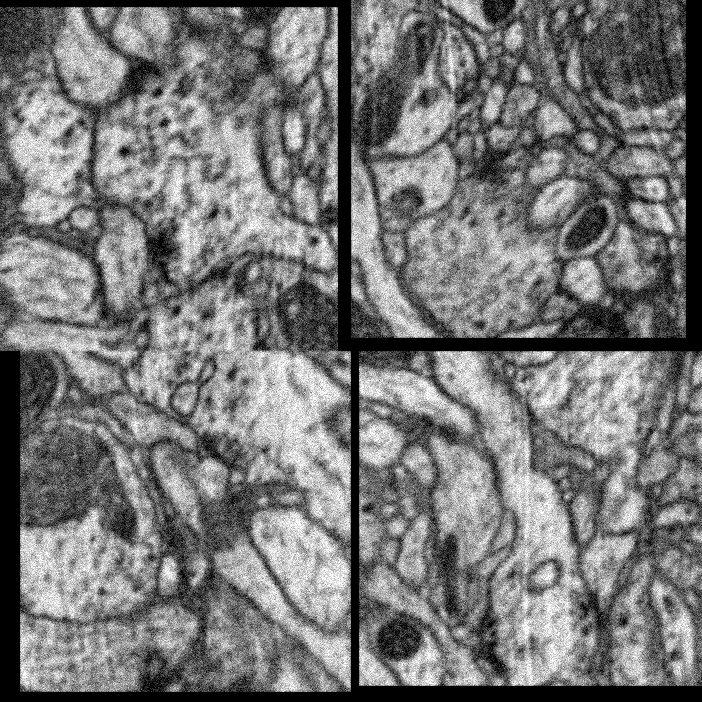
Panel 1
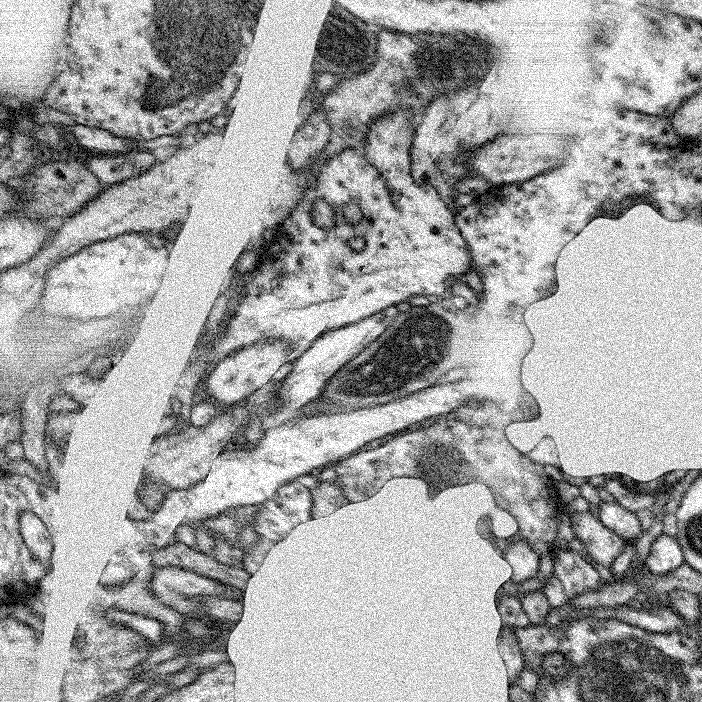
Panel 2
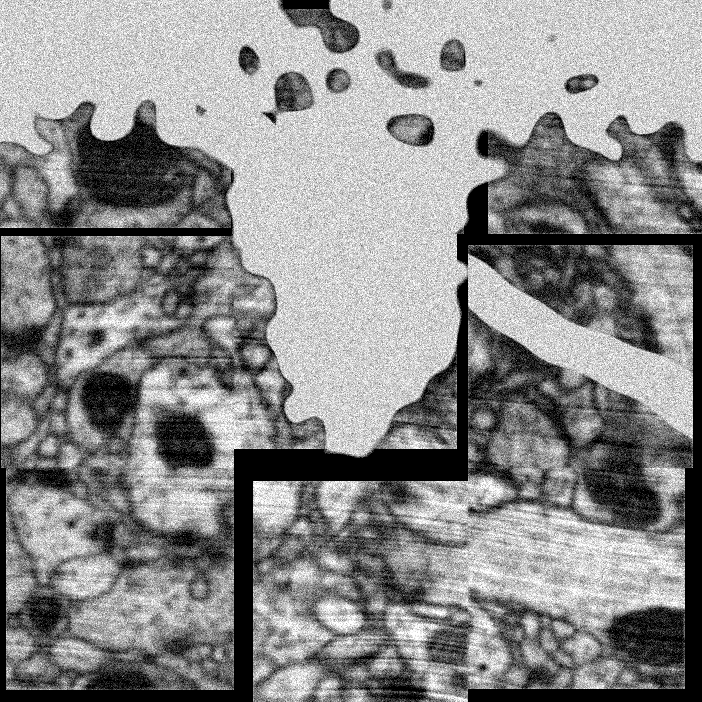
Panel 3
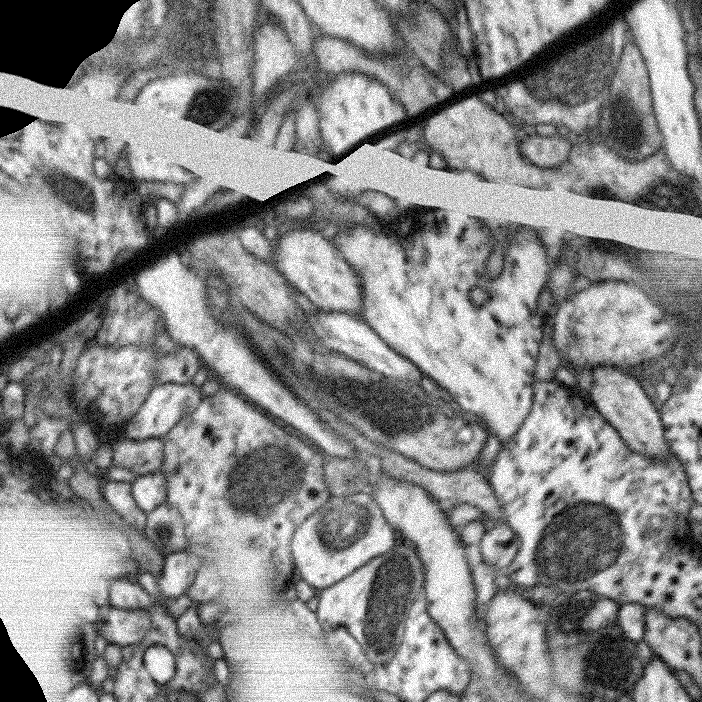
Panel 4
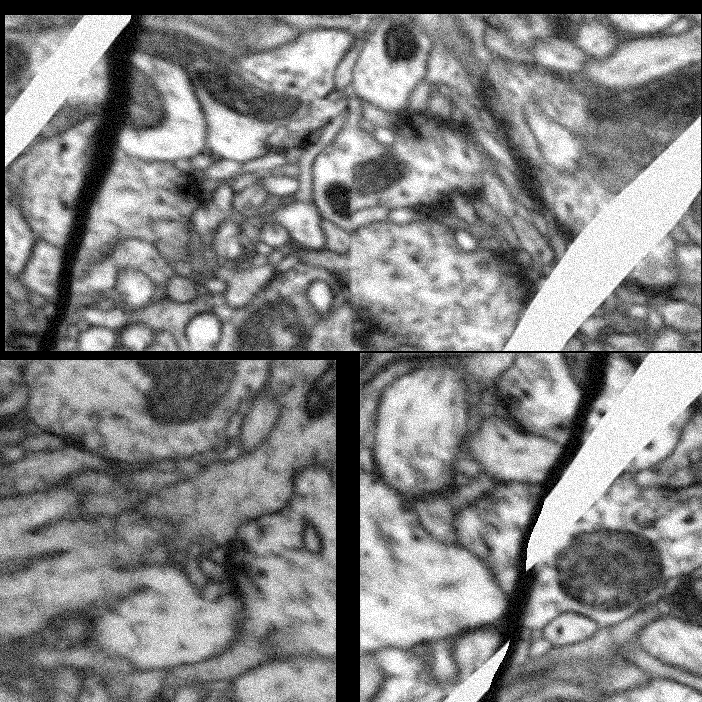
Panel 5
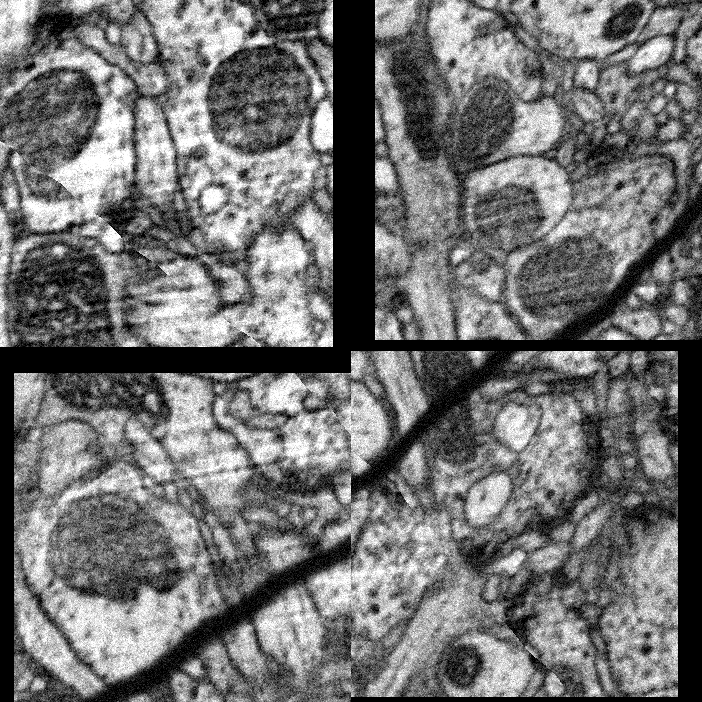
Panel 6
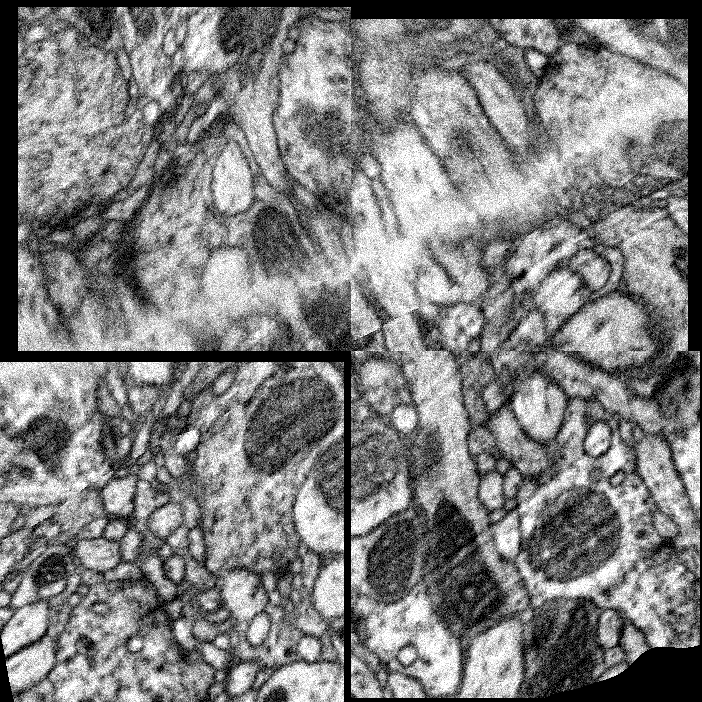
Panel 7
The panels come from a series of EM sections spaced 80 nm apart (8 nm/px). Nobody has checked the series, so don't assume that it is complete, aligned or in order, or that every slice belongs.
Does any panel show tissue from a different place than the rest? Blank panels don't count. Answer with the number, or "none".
3

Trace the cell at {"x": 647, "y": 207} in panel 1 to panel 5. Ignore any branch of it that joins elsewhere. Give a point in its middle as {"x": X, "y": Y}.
{"x": 97, "y": 343}

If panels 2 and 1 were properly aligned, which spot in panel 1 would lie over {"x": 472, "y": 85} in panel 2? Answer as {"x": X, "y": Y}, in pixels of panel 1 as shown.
{"x": 18, "y": 277}

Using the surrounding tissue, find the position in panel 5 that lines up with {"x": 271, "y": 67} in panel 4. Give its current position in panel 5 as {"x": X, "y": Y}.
{"x": 34, "y": 692}

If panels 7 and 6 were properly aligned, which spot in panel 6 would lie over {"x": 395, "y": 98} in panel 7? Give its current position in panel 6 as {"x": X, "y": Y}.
{"x": 325, "y": 617}

